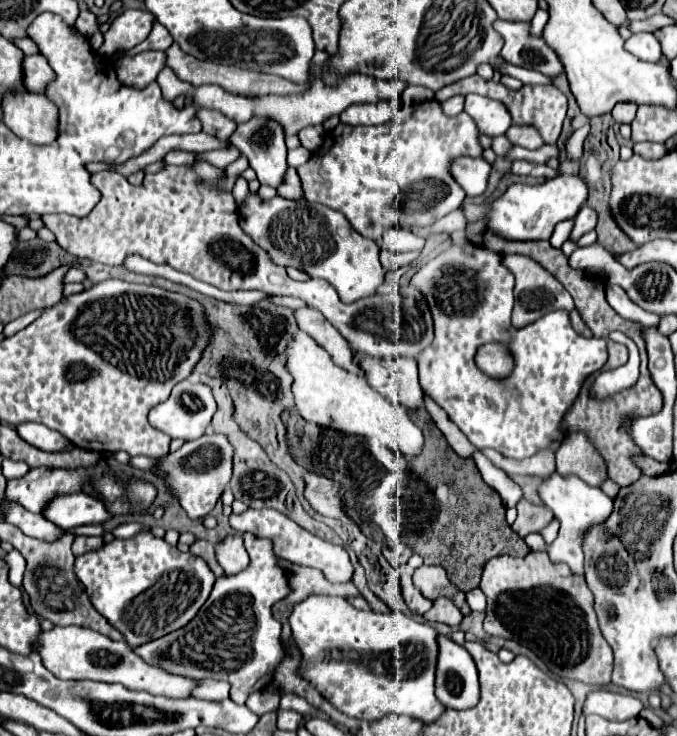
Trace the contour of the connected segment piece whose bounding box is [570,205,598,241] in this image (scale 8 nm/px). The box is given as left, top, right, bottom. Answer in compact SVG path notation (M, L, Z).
M584 205L580 211L578 211L578 215L574 217L574 229L572 229L572 235L570 235L570 239L580 239L586 231L590 231L590 229L594 229L596 227L596 219L598 219L598 215L596 215L596 211L592 211L588 205Z

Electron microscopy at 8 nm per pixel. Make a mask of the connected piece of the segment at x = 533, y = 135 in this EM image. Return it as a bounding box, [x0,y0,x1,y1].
[506,127,542,149]

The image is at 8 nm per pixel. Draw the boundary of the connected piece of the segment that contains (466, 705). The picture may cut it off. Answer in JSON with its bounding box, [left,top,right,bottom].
[436,635,478,709]

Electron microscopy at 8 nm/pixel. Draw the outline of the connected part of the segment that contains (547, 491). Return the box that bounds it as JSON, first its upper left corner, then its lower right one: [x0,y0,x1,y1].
[524,473,612,575]

